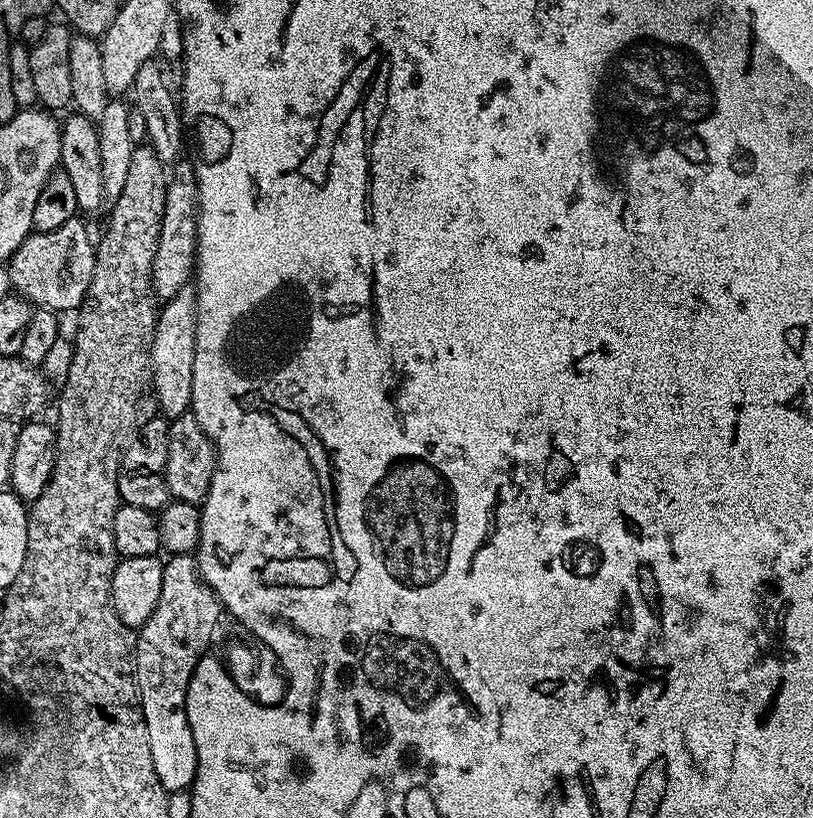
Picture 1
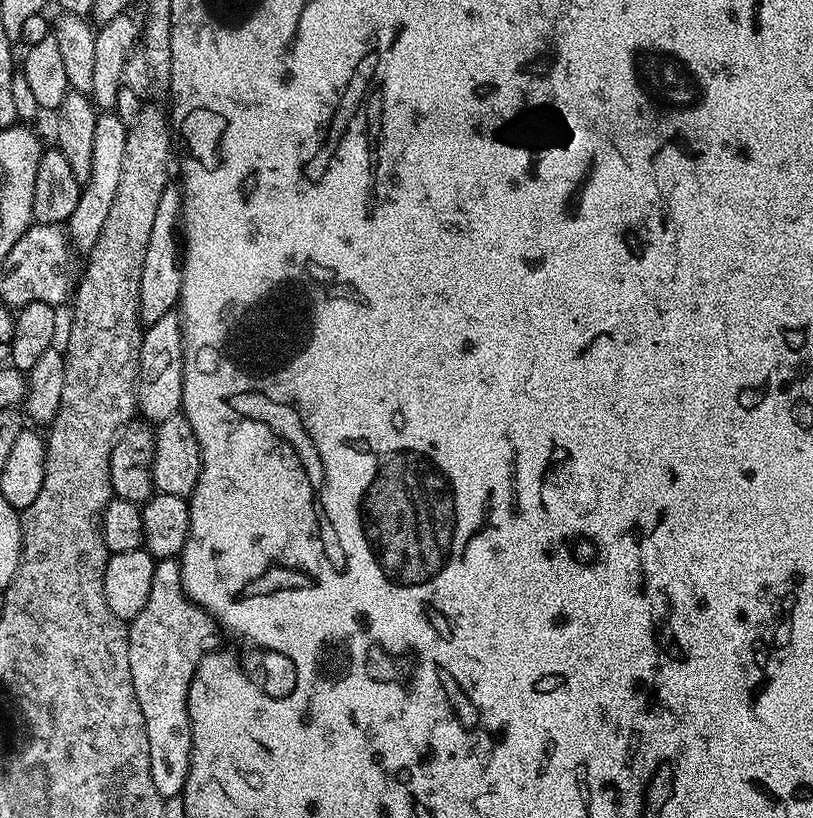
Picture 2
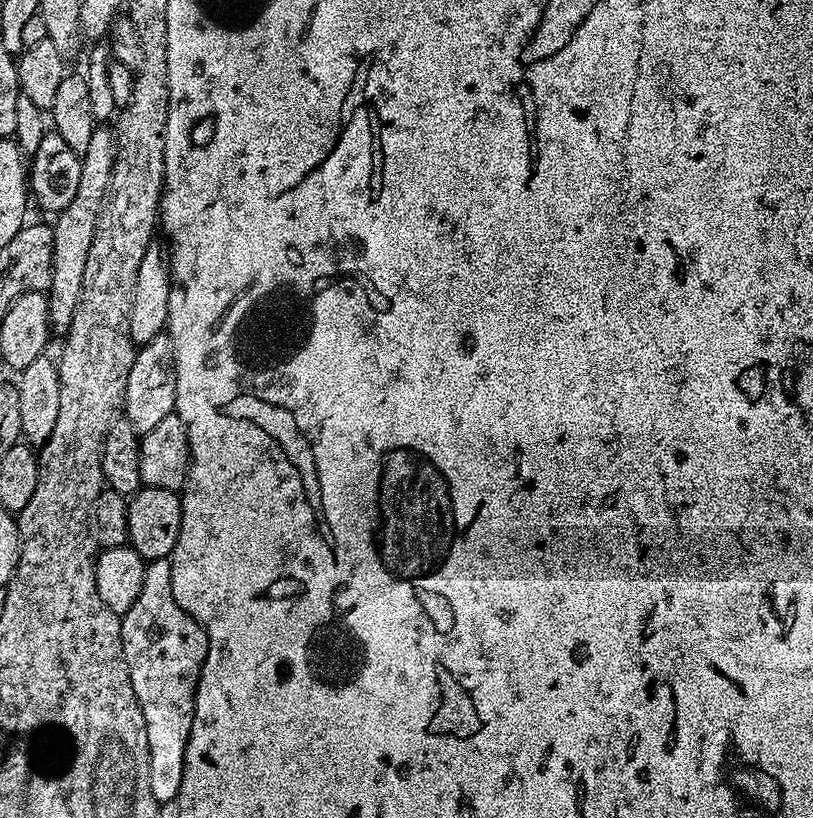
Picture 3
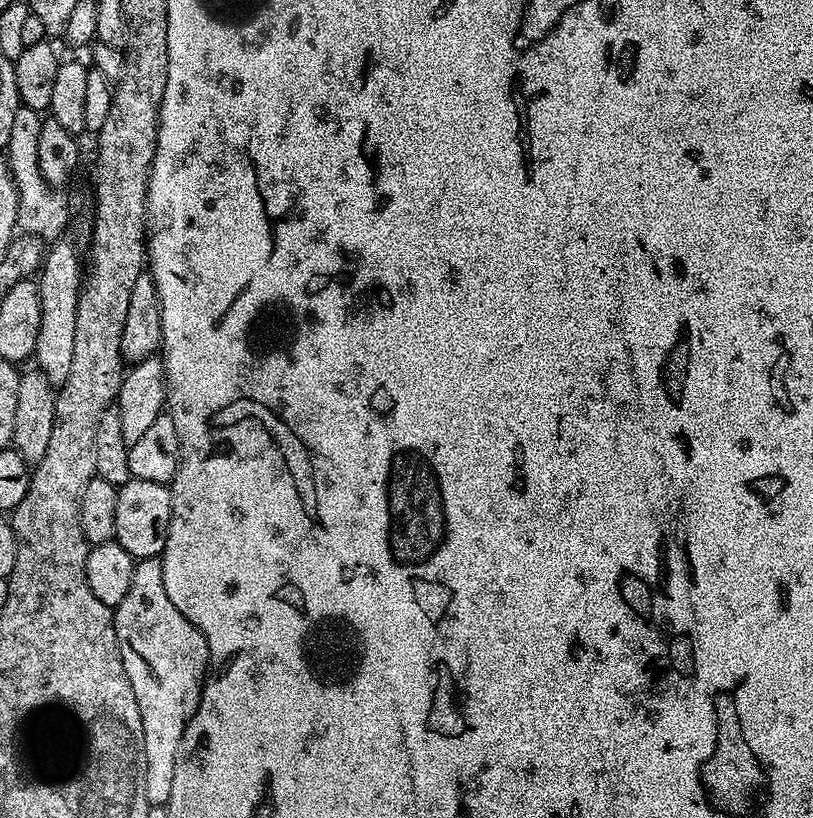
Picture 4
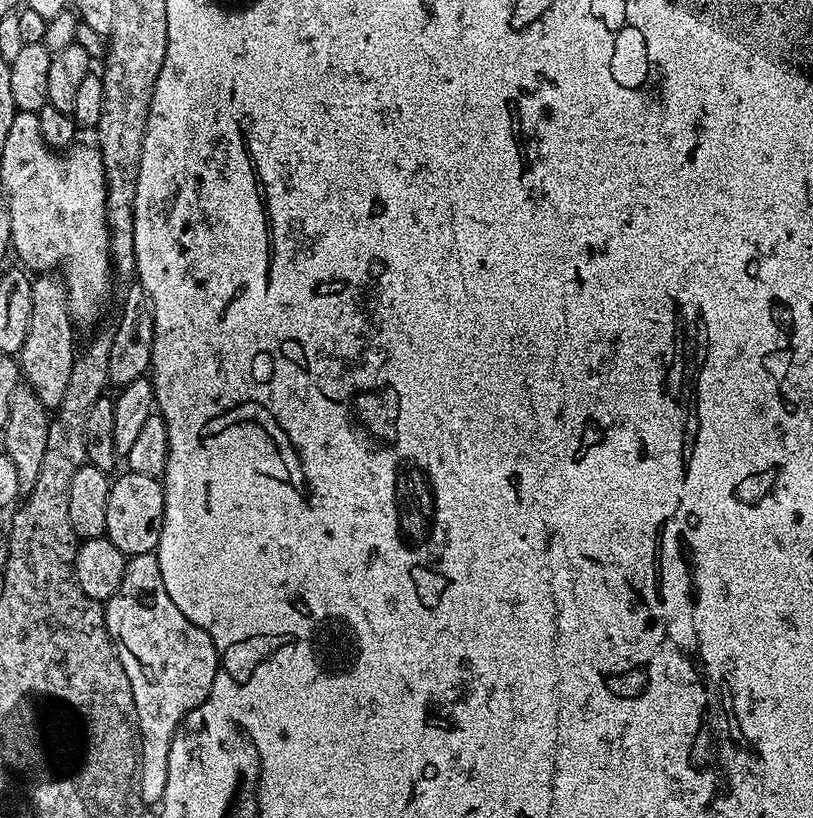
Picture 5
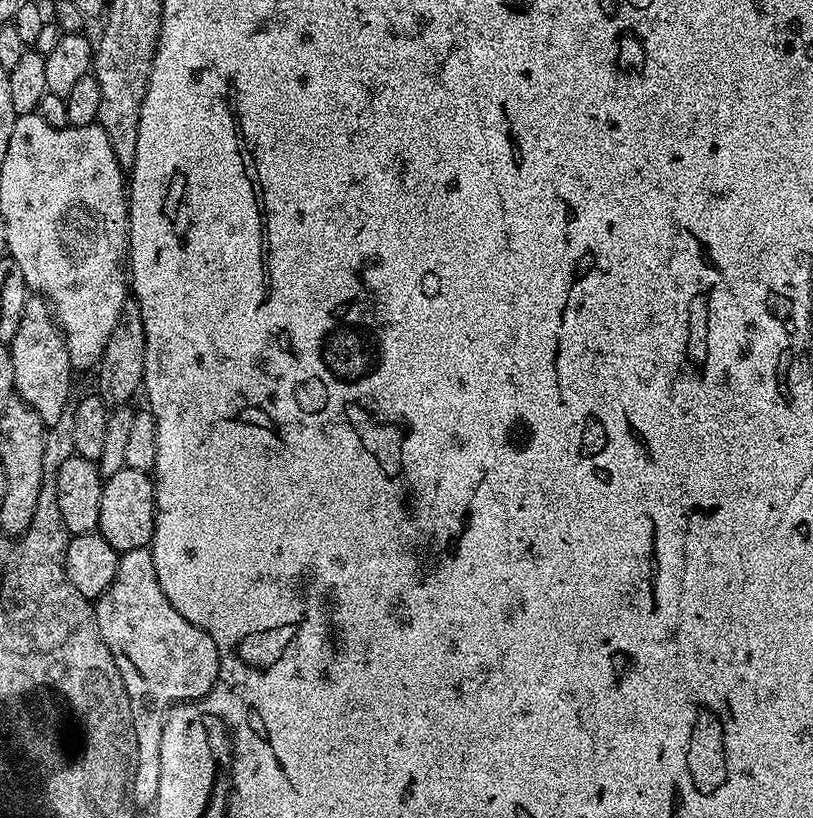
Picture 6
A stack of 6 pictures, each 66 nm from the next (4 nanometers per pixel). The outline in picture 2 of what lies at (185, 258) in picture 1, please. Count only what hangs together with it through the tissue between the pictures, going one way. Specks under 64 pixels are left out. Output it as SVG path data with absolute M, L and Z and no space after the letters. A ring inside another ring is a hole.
M170 182L162 190L162 199L158 202L158 210L154 214L154 223L150 229L150 242L146 242L146 258L142 258L142 282L138 282L141 325L158 322L162 314L173 311L180 303L183 215L184 194L181 185Z

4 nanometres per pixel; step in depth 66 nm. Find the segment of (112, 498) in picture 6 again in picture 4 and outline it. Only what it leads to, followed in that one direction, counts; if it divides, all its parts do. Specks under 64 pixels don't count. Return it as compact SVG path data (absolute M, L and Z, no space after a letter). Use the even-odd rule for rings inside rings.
M129 478L119 485L114 502L114 539L133 560L155 560L163 557L172 517L172 489L158 482Z

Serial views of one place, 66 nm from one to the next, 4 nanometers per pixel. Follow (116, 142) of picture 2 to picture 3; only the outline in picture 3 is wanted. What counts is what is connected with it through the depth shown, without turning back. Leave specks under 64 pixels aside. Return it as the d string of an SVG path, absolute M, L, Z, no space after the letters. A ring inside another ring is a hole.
M98 126L94 134L90 134L90 146L82 153L82 175L78 181L78 191L70 201L70 206L62 210L55 217L56 224L51 225L54 238L54 258L52 259L52 277L46 293L48 297L48 320L52 324L52 332L58 334L67 333L70 322L74 318L74 310L78 306L78 294L82 294L82 274L86 271L86 258L90 255L90 242L94 242L94 230L98 226L98 218L104 209L104 196L108 192L110 174L116 157L116 133L111 127Z

